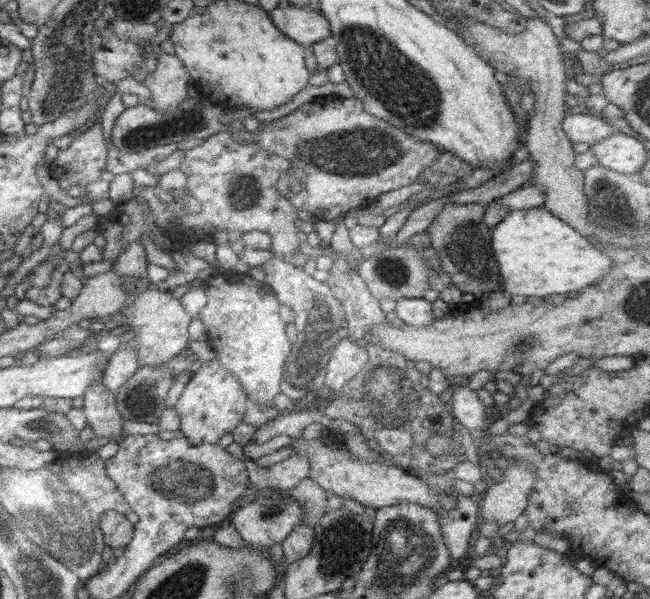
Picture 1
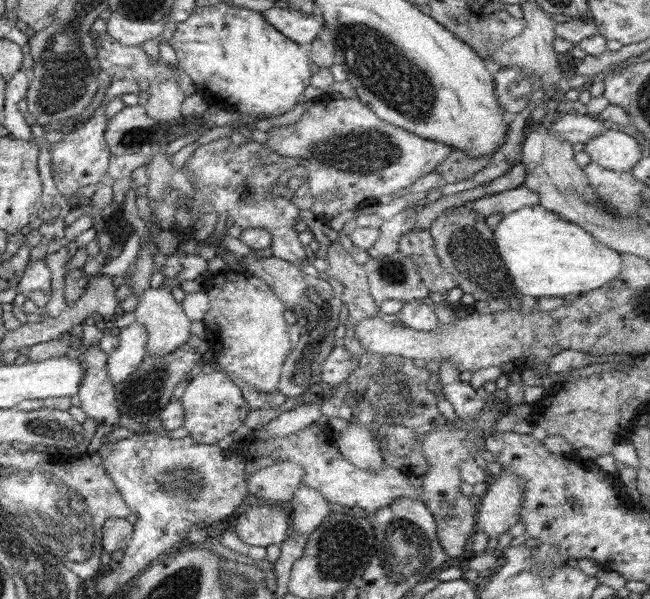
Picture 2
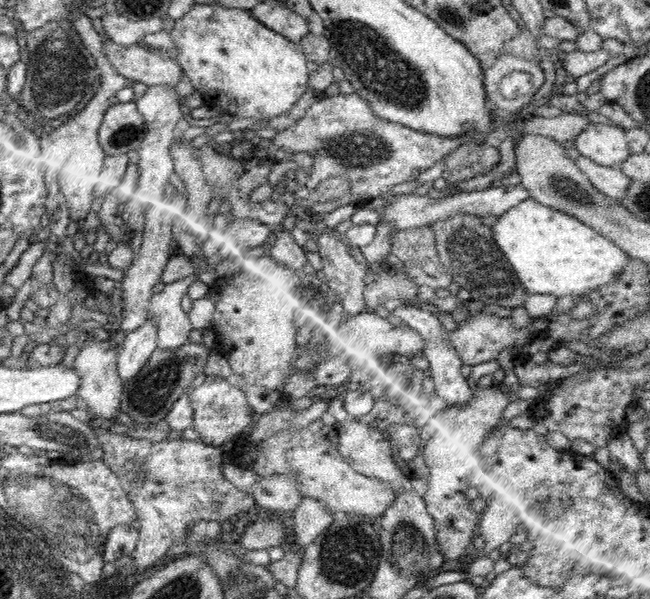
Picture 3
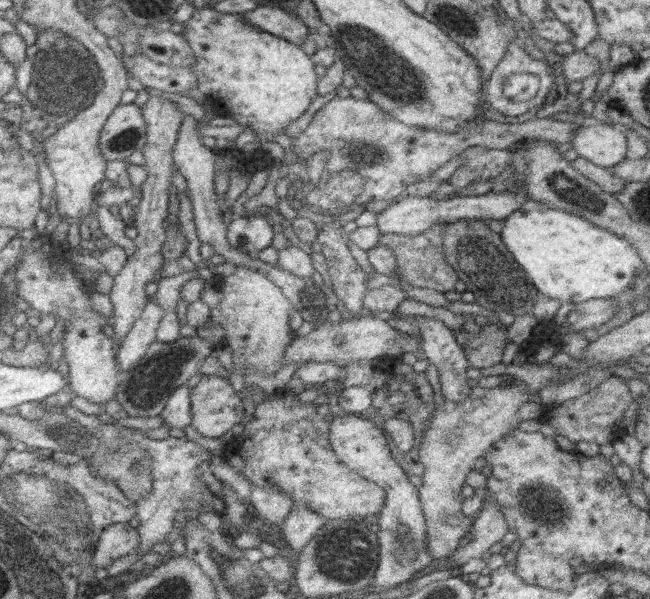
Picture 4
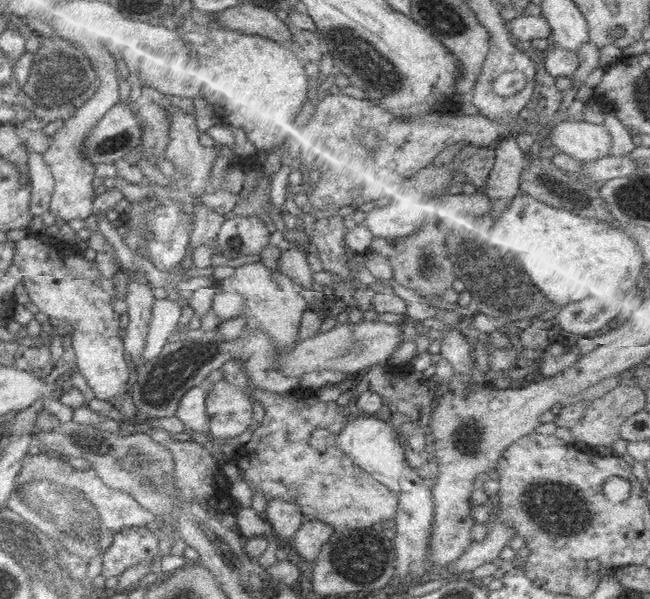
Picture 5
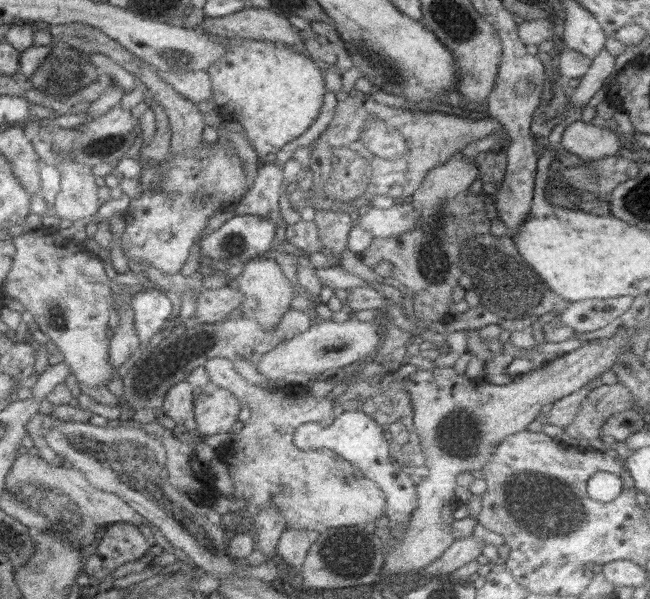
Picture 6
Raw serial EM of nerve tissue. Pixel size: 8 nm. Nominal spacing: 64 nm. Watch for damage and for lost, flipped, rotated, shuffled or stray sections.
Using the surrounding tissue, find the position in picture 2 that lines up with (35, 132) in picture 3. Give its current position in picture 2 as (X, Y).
(40, 135)

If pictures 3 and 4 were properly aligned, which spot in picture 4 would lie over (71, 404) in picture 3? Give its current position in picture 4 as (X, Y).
(66, 401)

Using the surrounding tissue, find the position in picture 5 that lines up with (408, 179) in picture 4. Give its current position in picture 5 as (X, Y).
(394, 177)

